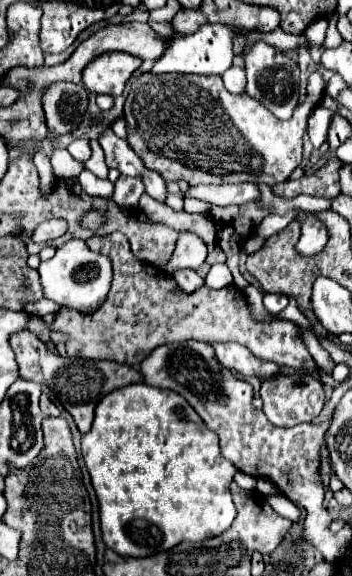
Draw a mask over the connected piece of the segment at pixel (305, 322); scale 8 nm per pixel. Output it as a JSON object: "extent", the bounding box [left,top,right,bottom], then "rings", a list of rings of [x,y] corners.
{"extent":[275,302,315,333],"rings":[[[291,302],[285,310],[279,313],[279,315],[275,315],[275,317],[279,317],[282,320],[293,321],[297,326],[303,329],[311,329],[315,333],[310,321],[302,314],[293,302]]]}

